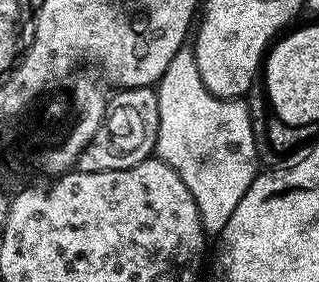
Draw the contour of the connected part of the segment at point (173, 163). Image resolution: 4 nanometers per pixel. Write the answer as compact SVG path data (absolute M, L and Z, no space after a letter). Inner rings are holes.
M192 57L172 58L160 82L165 86L165 94L157 94L157 118L161 121L162 161L178 174L185 175L183 182L190 189L191 196L195 196L195 204L205 231L220 232L227 226L231 214L235 212L244 193L251 187L259 173L257 141L253 135L254 115L249 115L244 101L223 98L219 94L211 93L203 84L201 73L197 70L197 64Z

